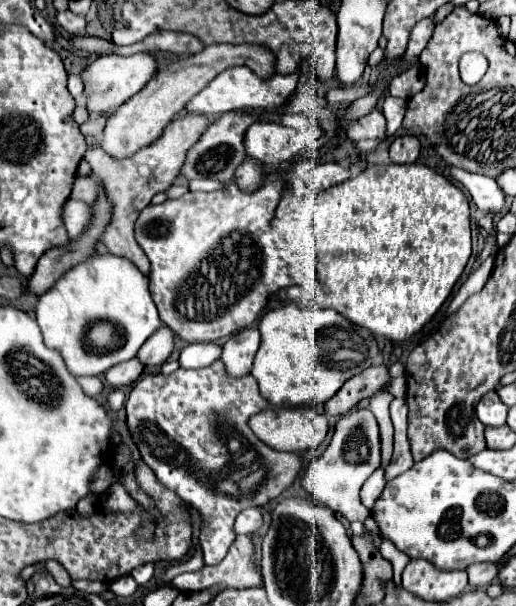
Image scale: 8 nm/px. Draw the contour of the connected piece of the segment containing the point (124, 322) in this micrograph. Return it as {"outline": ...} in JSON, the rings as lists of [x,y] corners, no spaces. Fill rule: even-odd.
{"outline":[[[102,253],[68,269],[38,301],[36,321],[42,329],[44,343],[56,349],[72,375],[102,375],[110,367],[136,357],[144,341],[162,325],[156,305],[144,277],[126,257]],[[108,321],[122,329],[124,343],[112,351],[94,353],[86,349],[88,331],[94,323]]]}

